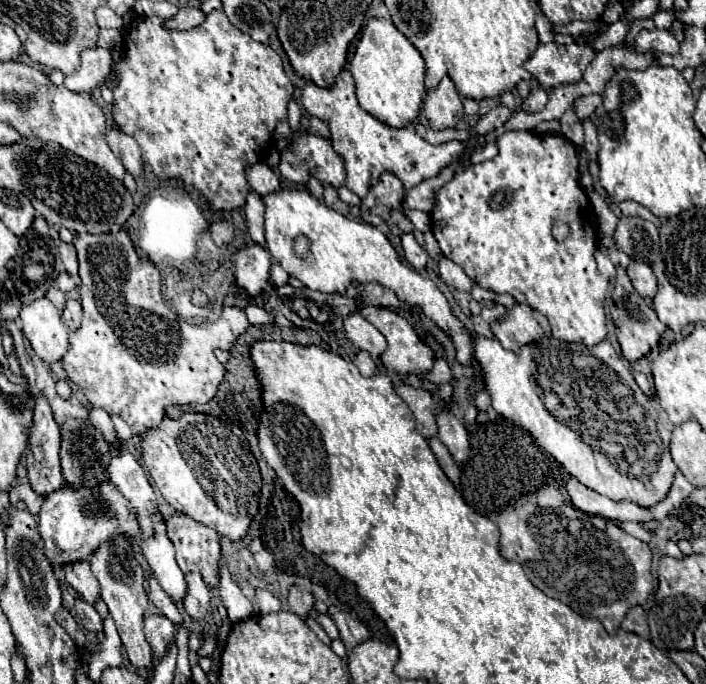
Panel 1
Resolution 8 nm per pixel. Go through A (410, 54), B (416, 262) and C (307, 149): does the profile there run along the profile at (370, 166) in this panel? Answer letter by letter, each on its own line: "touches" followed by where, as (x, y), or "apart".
A: touches (365, 109)
B: apart
C: touches (342, 160)

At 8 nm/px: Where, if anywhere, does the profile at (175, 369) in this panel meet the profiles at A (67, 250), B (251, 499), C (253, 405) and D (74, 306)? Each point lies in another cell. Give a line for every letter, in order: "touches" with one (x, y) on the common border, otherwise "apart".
A: touches (77, 260)
B: touches (151, 428)
C: touches (217, 388)
D: touches (81, 318)

